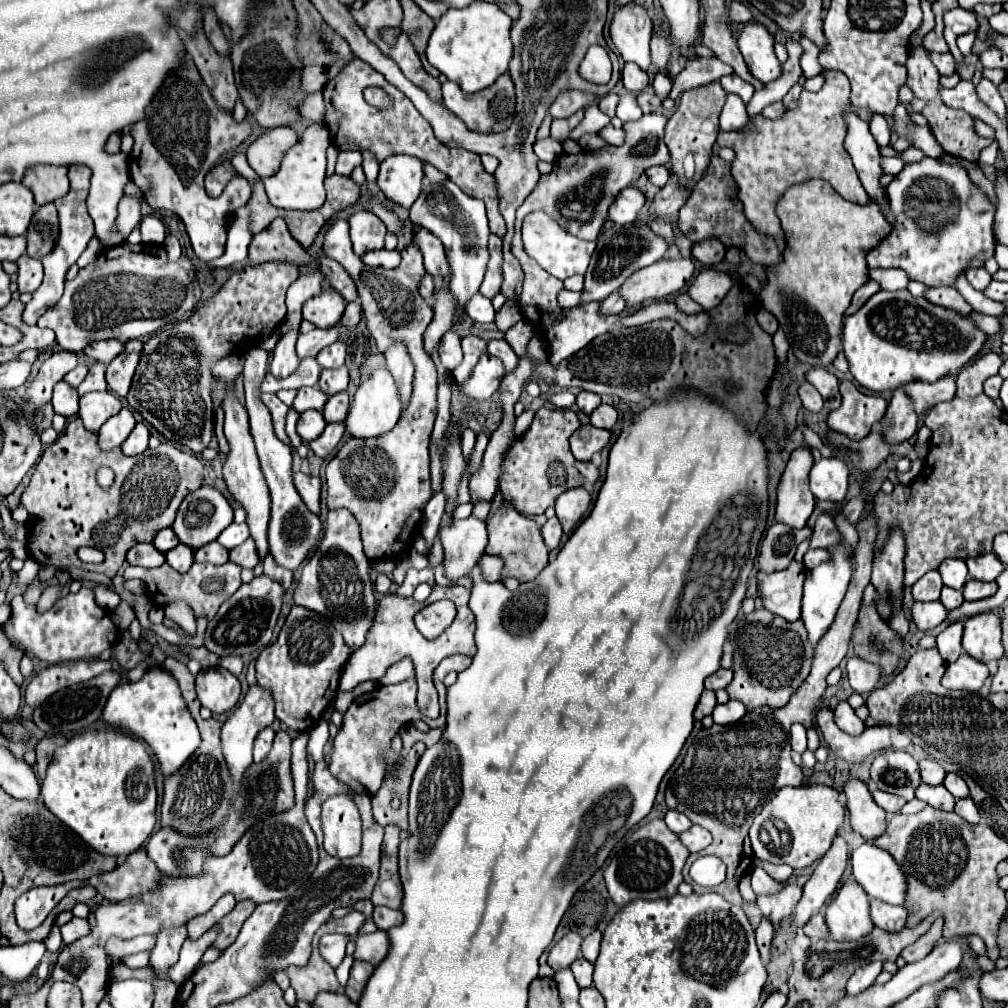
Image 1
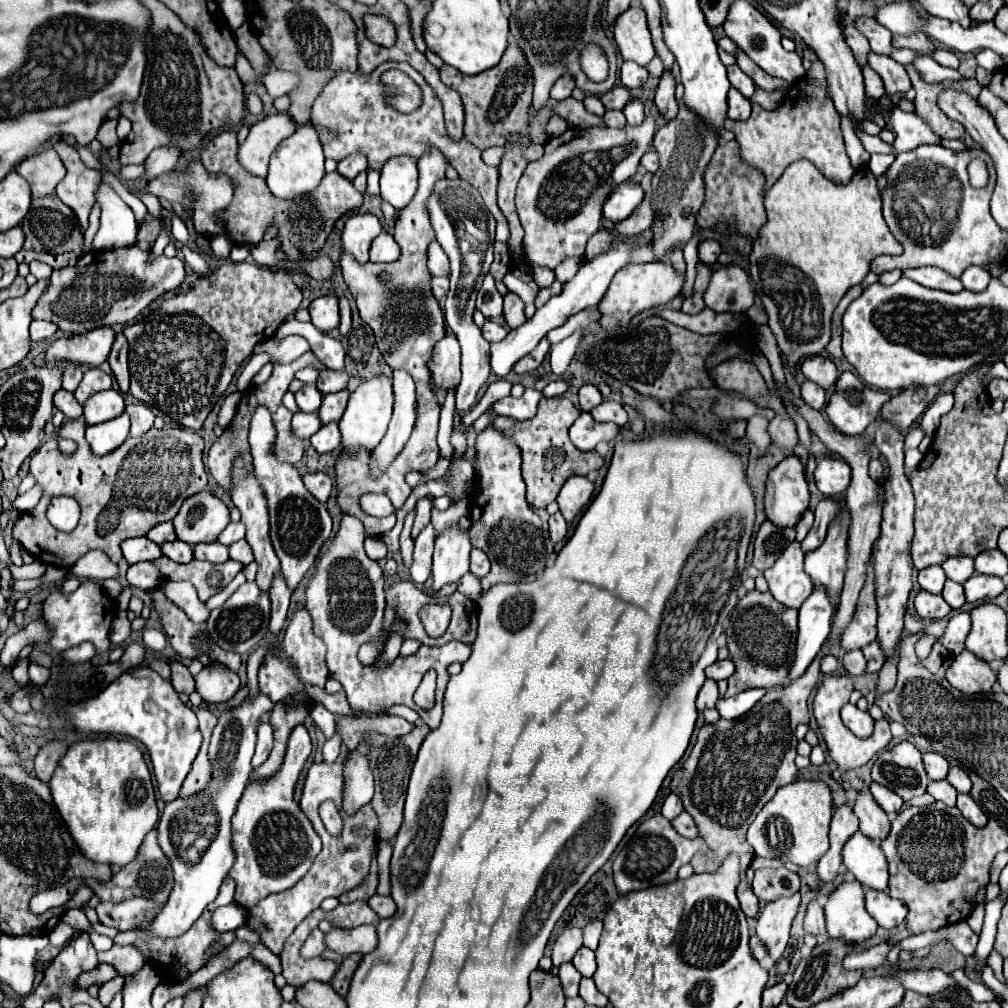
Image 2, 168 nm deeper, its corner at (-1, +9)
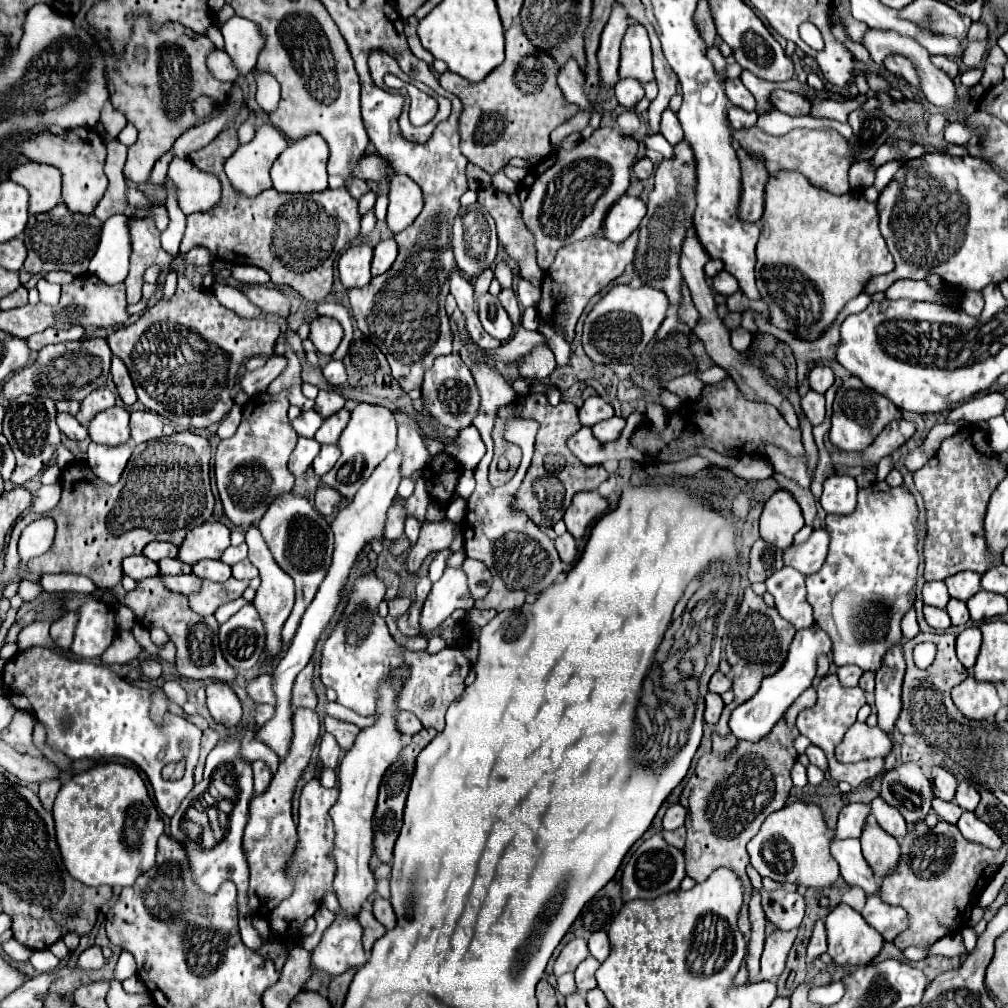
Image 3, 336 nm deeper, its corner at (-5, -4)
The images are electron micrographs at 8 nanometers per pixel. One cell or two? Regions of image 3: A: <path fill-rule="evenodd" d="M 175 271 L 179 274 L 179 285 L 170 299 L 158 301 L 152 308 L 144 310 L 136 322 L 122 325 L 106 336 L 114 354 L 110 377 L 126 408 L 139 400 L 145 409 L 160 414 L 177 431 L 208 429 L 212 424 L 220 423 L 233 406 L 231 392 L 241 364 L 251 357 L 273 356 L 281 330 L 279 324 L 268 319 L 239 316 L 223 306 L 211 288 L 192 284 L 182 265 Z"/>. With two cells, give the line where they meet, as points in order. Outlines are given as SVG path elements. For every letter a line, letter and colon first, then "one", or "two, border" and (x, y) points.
A: two, border (114, 355), (126, 367), (138, 399)

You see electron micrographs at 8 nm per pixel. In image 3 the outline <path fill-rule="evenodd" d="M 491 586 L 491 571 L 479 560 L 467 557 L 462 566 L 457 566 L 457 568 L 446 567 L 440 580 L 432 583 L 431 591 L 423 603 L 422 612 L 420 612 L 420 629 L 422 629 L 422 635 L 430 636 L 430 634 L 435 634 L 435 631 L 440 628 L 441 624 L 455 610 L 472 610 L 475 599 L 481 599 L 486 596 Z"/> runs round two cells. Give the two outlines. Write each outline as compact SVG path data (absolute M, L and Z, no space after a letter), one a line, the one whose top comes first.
M467 557L462 563L462 569L468 578L468 586L473 599L486 596L492 586L492 574L487 566L479 560Z
M462 566L446 567L440 580L432 583L431 591L423 603L420 612L422 635L435 634L452 612L457 609L472 610L474 602Z

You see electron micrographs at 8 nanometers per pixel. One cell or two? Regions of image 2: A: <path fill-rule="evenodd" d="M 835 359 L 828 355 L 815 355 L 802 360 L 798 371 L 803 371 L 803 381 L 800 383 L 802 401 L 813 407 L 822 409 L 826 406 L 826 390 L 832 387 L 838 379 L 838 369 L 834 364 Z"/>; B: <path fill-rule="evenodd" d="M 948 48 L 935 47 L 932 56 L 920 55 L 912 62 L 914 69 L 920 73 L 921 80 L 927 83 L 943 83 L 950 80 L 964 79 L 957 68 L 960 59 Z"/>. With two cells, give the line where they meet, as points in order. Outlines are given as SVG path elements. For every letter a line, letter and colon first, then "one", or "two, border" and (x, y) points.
A: two, border (803, 379), (812, 380), (826, 389)
B: two, border (932, 55), (943, 66), (949, 66), (956, 70)

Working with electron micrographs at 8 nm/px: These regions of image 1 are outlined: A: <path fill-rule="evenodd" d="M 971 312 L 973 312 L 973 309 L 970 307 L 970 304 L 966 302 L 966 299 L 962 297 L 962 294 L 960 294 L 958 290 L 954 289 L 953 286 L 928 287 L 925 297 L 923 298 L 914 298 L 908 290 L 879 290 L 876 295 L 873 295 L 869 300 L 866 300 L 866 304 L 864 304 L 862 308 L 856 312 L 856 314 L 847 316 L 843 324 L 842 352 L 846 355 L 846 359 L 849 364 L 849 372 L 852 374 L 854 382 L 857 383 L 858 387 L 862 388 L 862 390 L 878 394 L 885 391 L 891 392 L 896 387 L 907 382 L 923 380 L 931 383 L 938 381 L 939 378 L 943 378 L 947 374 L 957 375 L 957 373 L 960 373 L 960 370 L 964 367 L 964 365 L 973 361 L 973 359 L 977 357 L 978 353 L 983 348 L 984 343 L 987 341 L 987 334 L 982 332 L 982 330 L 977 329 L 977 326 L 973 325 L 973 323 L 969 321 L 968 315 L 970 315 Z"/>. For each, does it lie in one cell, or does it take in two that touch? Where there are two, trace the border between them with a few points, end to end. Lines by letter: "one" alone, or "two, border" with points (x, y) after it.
A: two, border (924, 297), (938, 305), (967, 316)

